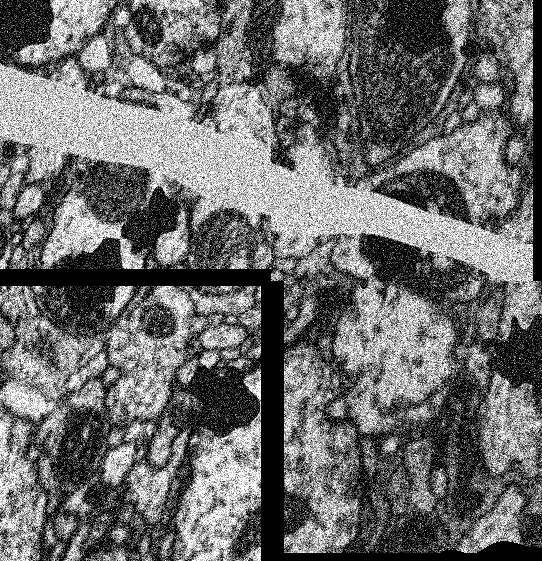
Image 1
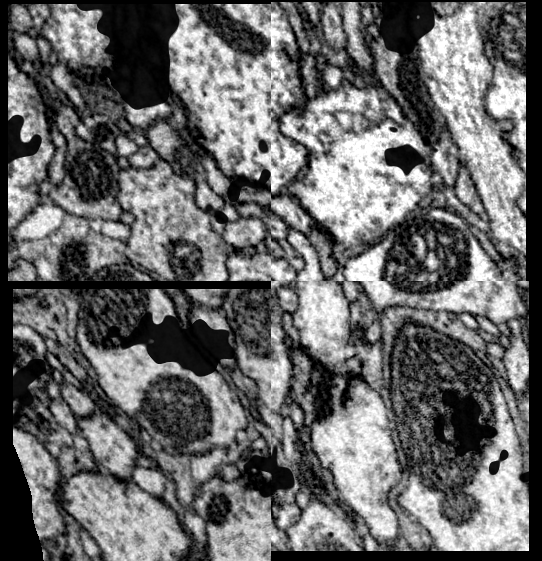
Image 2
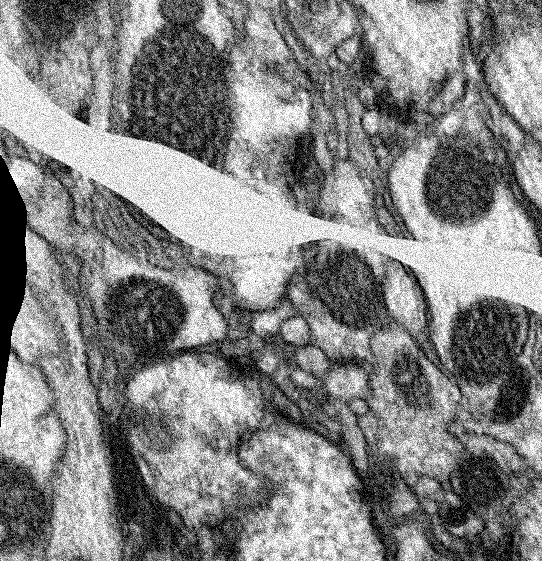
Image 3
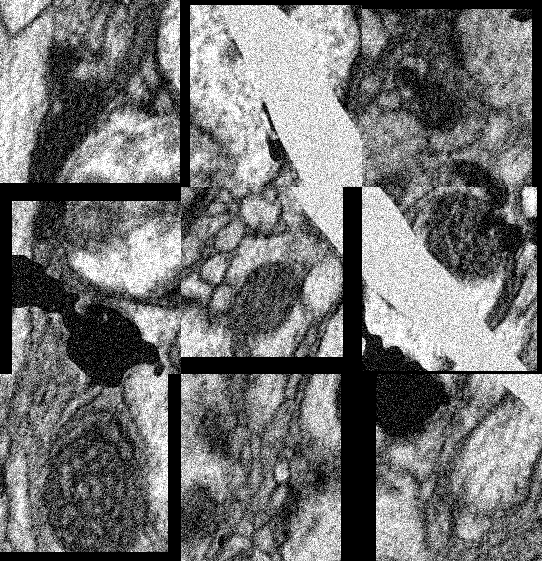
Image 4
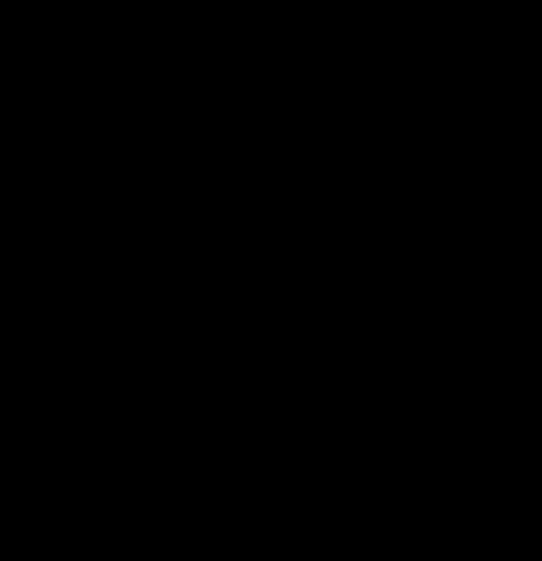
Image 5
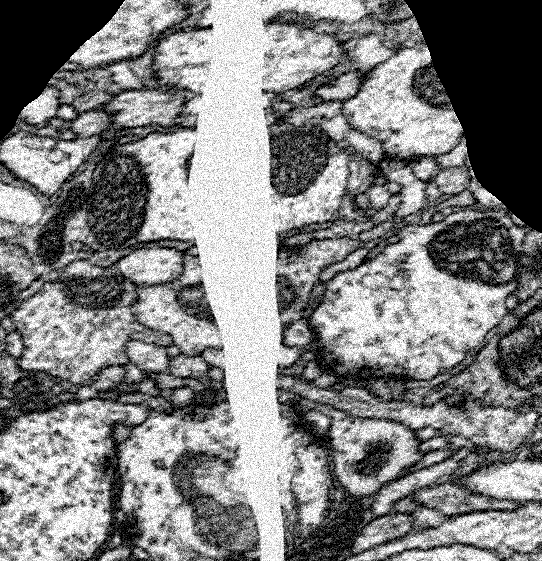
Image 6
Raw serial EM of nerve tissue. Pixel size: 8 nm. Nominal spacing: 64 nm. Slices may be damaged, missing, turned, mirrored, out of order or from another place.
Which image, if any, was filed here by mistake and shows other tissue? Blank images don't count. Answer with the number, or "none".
none

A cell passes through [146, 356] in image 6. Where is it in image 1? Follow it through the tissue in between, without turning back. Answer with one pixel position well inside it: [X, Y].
[228, 335]

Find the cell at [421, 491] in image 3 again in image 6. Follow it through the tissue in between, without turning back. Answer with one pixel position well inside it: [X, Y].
[13, 343]

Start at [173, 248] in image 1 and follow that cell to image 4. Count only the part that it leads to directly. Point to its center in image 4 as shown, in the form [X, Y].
[324, 286]

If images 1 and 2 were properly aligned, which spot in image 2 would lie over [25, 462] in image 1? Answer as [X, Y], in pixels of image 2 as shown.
[41, 180]

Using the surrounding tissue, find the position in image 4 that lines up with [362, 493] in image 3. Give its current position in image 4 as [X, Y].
[343, 96]

